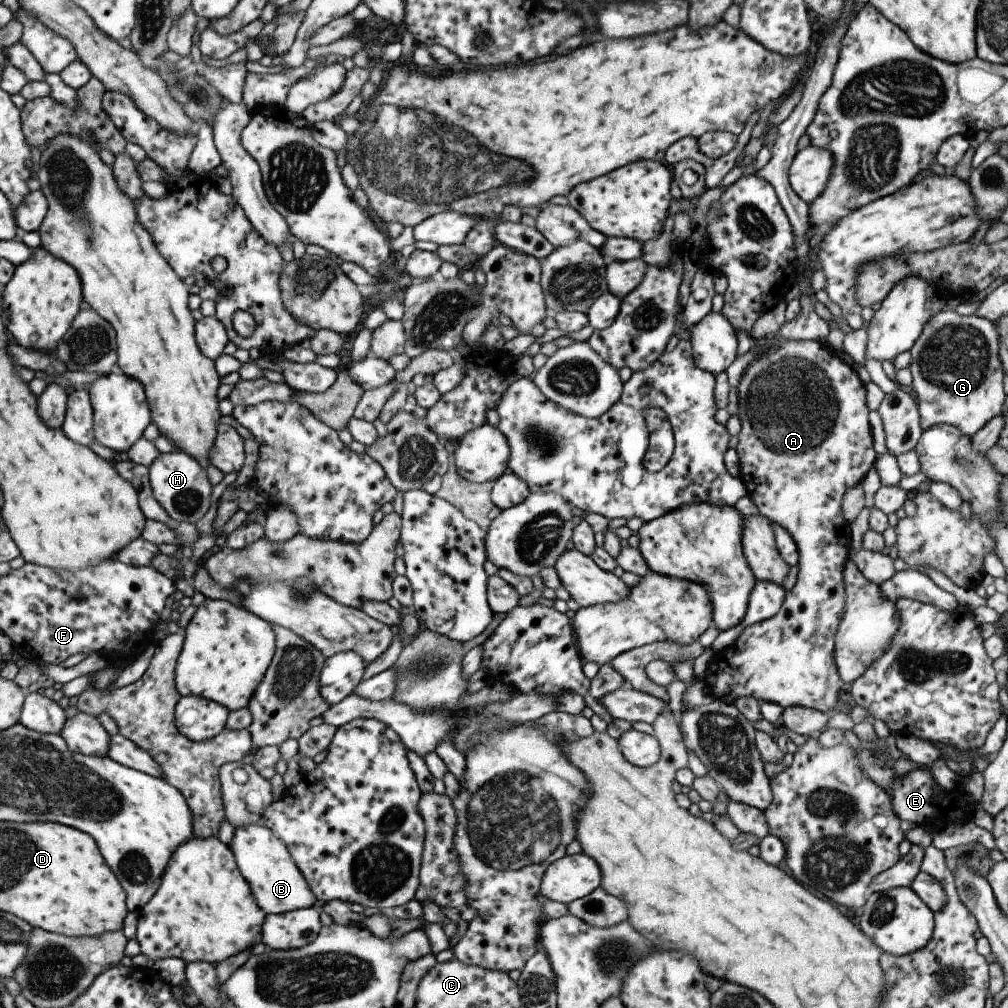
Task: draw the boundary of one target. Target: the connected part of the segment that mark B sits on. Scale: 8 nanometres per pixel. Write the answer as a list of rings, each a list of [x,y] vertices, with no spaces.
[[[255,823],[234,829],[229,848],[238,871],[265,915],[306,909],[317,902],[285,845],[267,827]]]

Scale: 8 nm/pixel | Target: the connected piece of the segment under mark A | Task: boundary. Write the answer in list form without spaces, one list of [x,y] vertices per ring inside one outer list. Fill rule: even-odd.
[[[778,340],[768,346],[768,351],[763,351],[753,359],[749,367],[745,367],[736,386],[737,412],[736,417],[740,422],[737,445],[734,450],[738,458],[738,476],[744,484],[747,496],[755,504],[758,512],[766,517],[775,525],[783,527],[795,541],[798,552],[798,568],[796,570],[796,579],[790,589],[785,590],[785,596],[779,611],[770,619],[760,620],[759,622],[747,625],[736,637],[733,644],[725,647],[723,650],[713,652],[710,658],[709,666],[704,672],[702,681],[708,687],[712,698],[728,705],[741,697],[751,697],[757,702],[763,701],[773,703],[783,708],[787,707],[805,707],[818,710],[823,714],[833,714],[835,702],[839,693],[848,687],[838,678],[838,672],[833,660],[834,634],[838,627],[840,616],[843,612],[845,591],[842,581],[842,570],[845,561],[848,558],[849,547],[849,523],[843,520],[841,512],[841,499],[848,488],[856,484],[864,484],[866,478],[871,474],[876,453],[873,451],[873,439],[871,430],[867,422],[868,409],[865,405],[865,387],[863,386],[857,372],[851,364],[846,364],[837,352],[827,343],[816,340]]]

